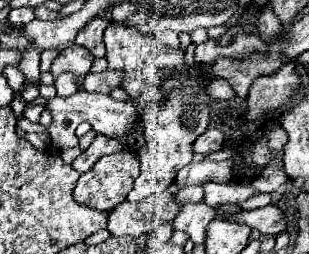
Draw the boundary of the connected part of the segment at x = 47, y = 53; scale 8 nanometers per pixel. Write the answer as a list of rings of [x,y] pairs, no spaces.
[[[62,48],[44,50],[44,52],[42,52],[42,64],[40,64],[40,70],[42,70],[42,72],[50,72],[50,66],[52,66],[52,62],[54,62],[54,58],[58,58],[58,54],[62,54]]]

